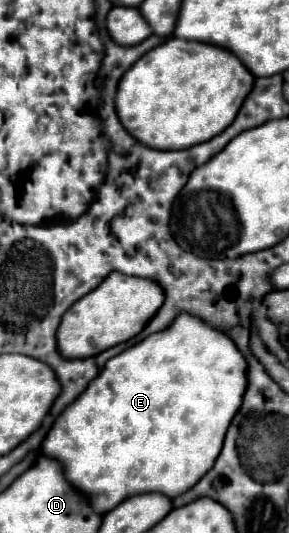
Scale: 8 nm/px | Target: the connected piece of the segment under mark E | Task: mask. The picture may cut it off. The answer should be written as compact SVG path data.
M183 313L163 333L153 333L109 359L83 397L77 397L57 415L41 443L41 455L63 465L67 481L87 495L97 515L105 515L121 501L141 493L179 497L215 463L231 417L241 405L245 385L245 361L233 341Z

